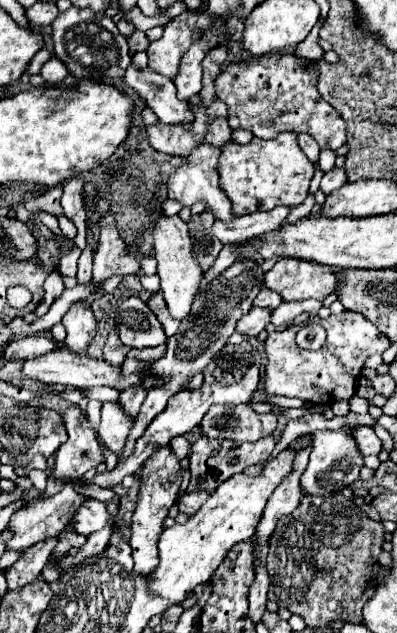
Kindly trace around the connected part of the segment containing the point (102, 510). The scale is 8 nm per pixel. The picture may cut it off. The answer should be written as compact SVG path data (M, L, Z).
M84 500L70 518L70 524L76 534L84 534L84 536L104 528L104 524L108 524L106 504L98 500Z

